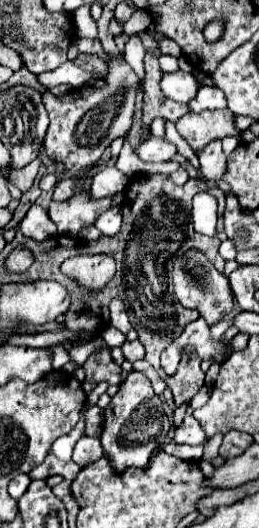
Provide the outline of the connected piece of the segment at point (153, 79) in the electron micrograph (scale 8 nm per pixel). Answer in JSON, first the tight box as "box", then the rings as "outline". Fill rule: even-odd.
{"box":[143,55,189,129],"outline":[[[147,55],[145,57],[145,85],[143,85],[143,127],[147,129],[151,119],[163,117],[169,121],[177,121],[183,117],[189,109],[185,103],[177,103],[167,99],[161,89],[159,89],[159,79],[161,79],[161,69],[155,57]]]}

